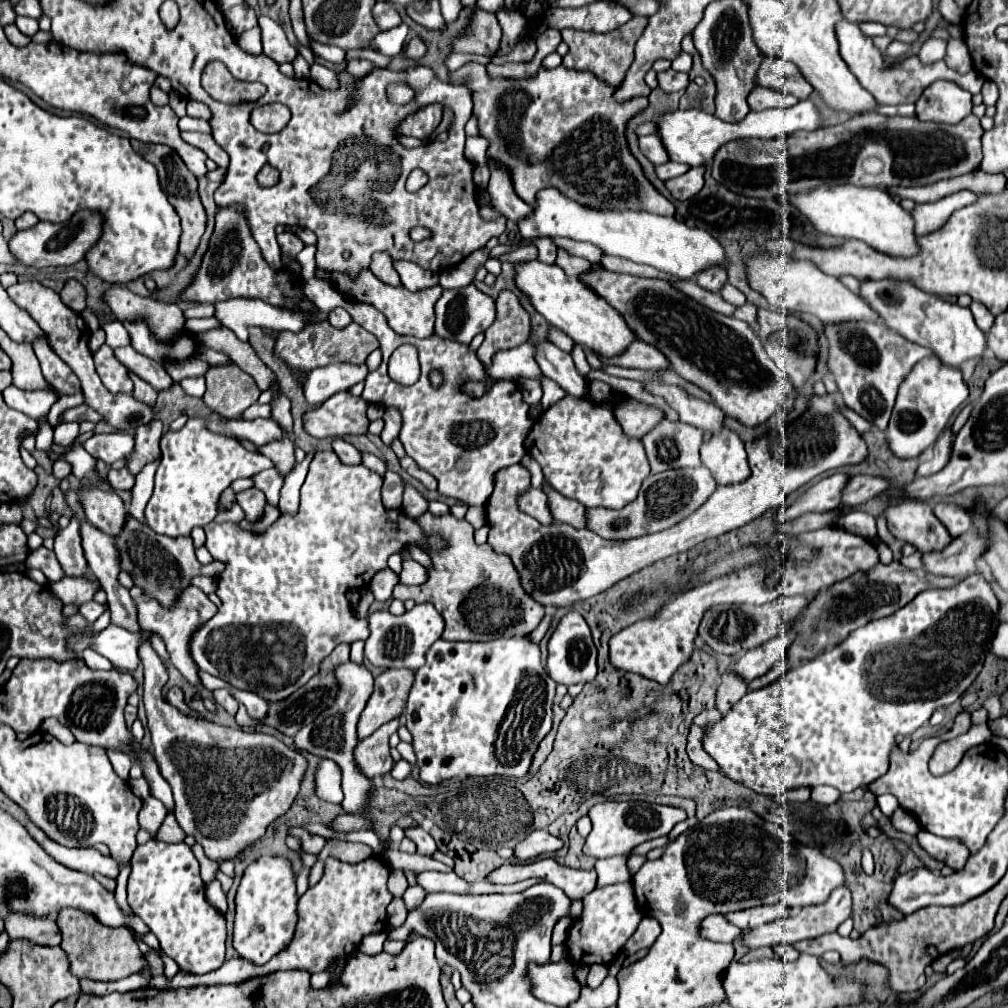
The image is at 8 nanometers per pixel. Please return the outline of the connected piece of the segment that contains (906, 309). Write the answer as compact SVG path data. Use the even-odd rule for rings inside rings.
M895 278L871 282L861 280L859 296L883 318L885 326L901 334L903 338L931 348L943 364L959 366L965 360L979 360L985 348L985 334L977 328L971 310L961 308L959 304L951 304L947 300L935 298L923 290L919 290L913 282L901 282Z

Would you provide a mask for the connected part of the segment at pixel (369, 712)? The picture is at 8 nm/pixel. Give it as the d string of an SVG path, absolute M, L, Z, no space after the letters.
M385 670L375 678L375 692L371 694L359 718L359 740L367 738L379 726L403 714L413 676L415 674L411 670Z

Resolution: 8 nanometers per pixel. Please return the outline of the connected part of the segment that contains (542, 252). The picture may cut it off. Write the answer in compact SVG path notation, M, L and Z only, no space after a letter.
M535 238L529 244L533 244L537 248L537 260L547 262L547 264L555 262L555 250L557 250L557 246L555 246L555 242L551 238Z

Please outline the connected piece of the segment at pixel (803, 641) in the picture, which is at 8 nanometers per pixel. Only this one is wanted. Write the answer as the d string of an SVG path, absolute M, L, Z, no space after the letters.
M893 560L891 564L879 564L869 572L857 572L851 578L821 590L813 598L803 618L799 618L791 628L791 632L797 634L797 642L791 646L785 660L789 660L791 666L799 666L803 660L815 658L825 648L843 642L855 628L861 628L875 618L885 618L897 612L899 608L909 604L919 592L929 588L951 588L957 582L959 578L933 576L933 574L925 574L923 570L909 570L901 566L897 560Z

